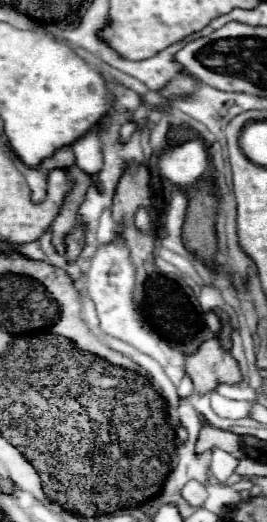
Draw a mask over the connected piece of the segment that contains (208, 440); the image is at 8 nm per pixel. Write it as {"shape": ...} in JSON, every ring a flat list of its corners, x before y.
{"shape":[[204,426,204,430,200,432,200,440,196,444,196,452,204,452,208,448,222,448,230,454,234,454,236,458,242,458,242,450,240,450,240,436,232,434,228,430,214,430,210,426]]}

